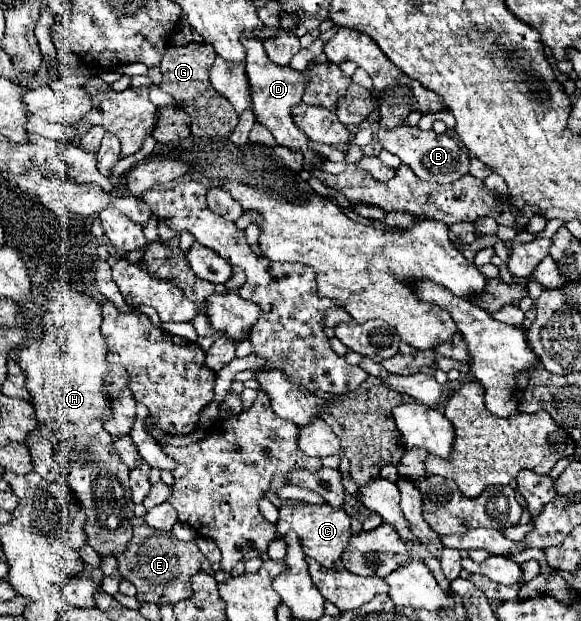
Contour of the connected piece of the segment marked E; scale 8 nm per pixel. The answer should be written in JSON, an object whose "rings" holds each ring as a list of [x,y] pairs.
{"rings":[[[131,518],[133,526],[133,540],[131,546],[123,554],[117,554],[119,570],[125,580],[129,580],[137,588],[137,598],[143,602],[157,602],[157,604],[177,604],[179,600],[187,600],[193,594],[191,576],[201,570],[203,554],[197,544],[181,542],[169,530],[151,528],[143,518]]]}

